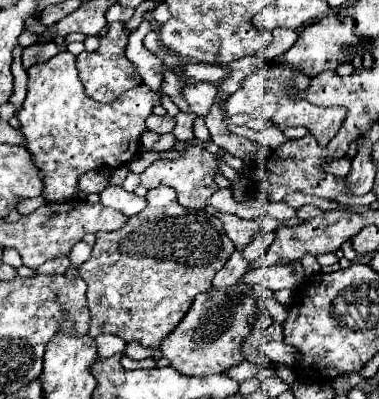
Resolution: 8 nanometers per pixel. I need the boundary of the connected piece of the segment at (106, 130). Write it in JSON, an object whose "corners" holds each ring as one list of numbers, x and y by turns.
{"corners":[[60,51,46,63,32,65,28,69,28,95,22,107,16,111,16,119,20,121,20,133,24,135,24,147,32,153,34,163,40,171,44,171,44,197,50,203,64,203,72,199,78,191,78,179,86,171,102,169,102,167,122,167,128,165,140,151,140,135,146,129,144,121,152,115,152,109,160,105,160,95,148,89,146,85,138,85,132,91,126,91,114,103,98,103,92,101,78,79,76,57,68,51]]}

